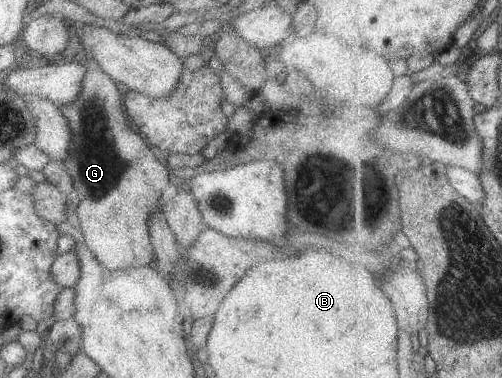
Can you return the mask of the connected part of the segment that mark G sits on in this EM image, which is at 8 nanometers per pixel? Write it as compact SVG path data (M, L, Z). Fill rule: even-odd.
M87 51L85 57L86 71L77 97L71 103L59 107L59 113L67 119L71 131L67 155L60 163L73 181L72 190L80 196L76 213L78 227L83 234L83 245L107 271L148 266L153 264L154 254L147 231L147 219L161 202L161 192L165 184L169 183L168 169L162 157L143 143L143 137L127 125L122 107L123 93L119 93L121 87L103 73L103 69L91 59Z

